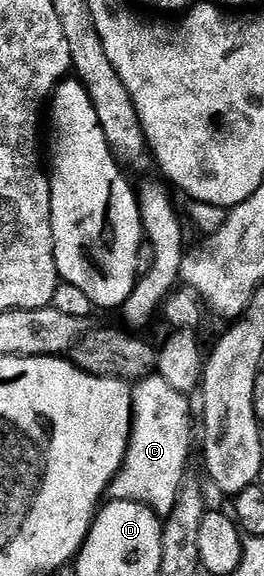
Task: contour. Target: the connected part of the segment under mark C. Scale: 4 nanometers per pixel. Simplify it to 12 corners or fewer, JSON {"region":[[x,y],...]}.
{"region":[[158,375],[131,394],[131,439],[106,496],[160,519],[191,461],[188,394]]}

